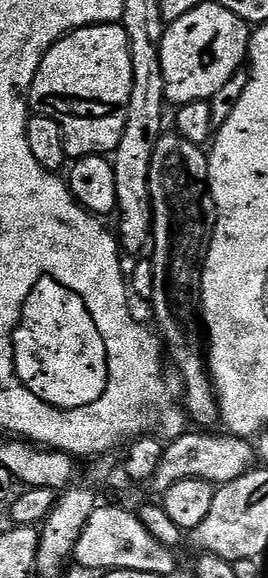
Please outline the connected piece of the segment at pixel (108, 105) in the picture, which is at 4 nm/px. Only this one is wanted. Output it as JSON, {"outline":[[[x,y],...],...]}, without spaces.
{"outline":[[[123,23],[114,24],[91,24],[85,28],[79,28],[68,35],[63,36],[54,46],[50,46],[48,53],[42,58],[42,62],[36,71],[36,77],[31,88],[26,93],[26,99],[33,113],[54,118],[64,135],[64,148],[68,151],[69,157],[79,158],[81,156],[108,156],[115,153],[118,142],[122,142],[122,130],[126,130],[126,110],[130,106],[130,90],[134,86],[134,66],[130,58],[130,42],[124,29]]]}

